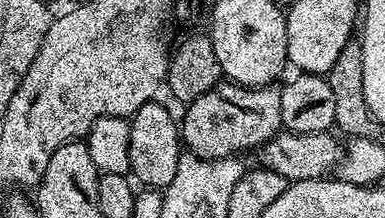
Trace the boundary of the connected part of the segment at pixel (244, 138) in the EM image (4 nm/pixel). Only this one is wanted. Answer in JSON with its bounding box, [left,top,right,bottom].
[182,82,282,160]

